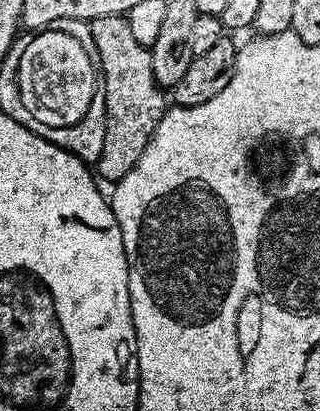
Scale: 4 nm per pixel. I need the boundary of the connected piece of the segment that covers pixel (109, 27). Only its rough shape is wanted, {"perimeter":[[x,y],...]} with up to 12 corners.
{"perimeter":[[124,16],[87,30],[105,86],[95,170],[123,180],[165,115]]}

